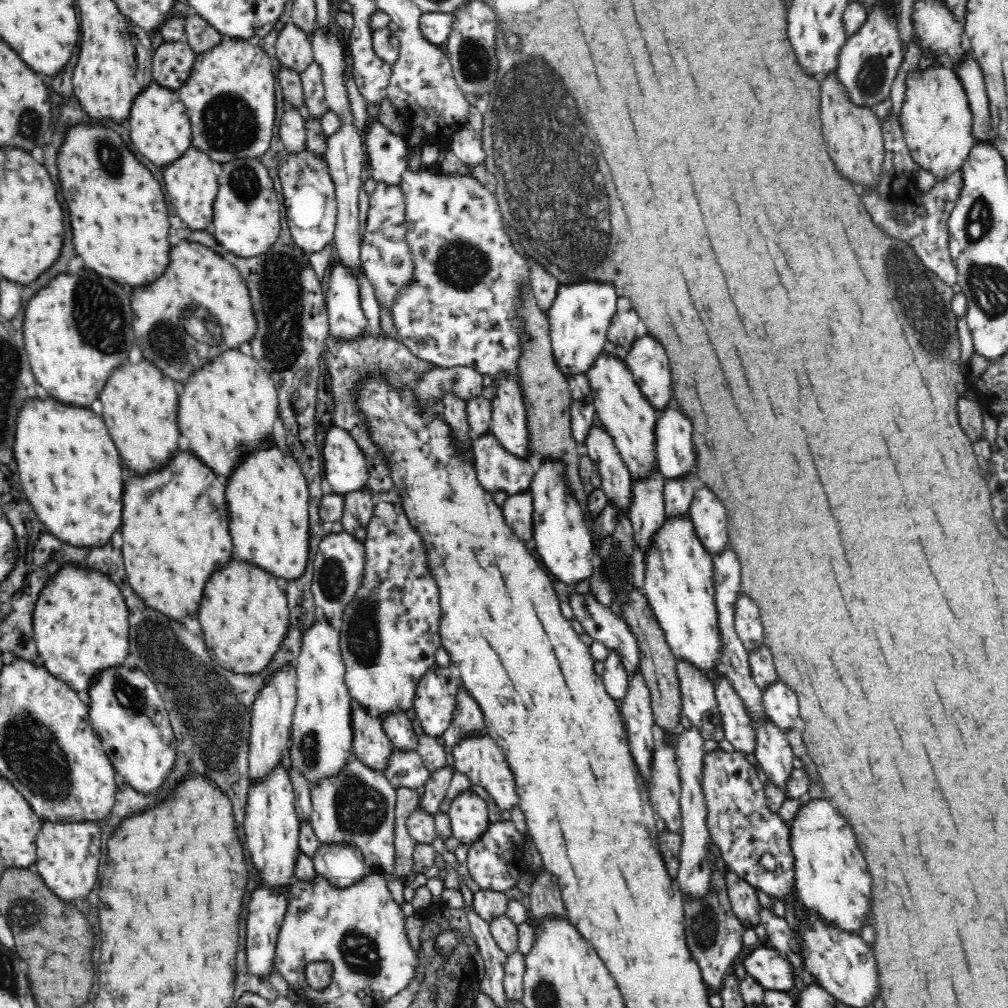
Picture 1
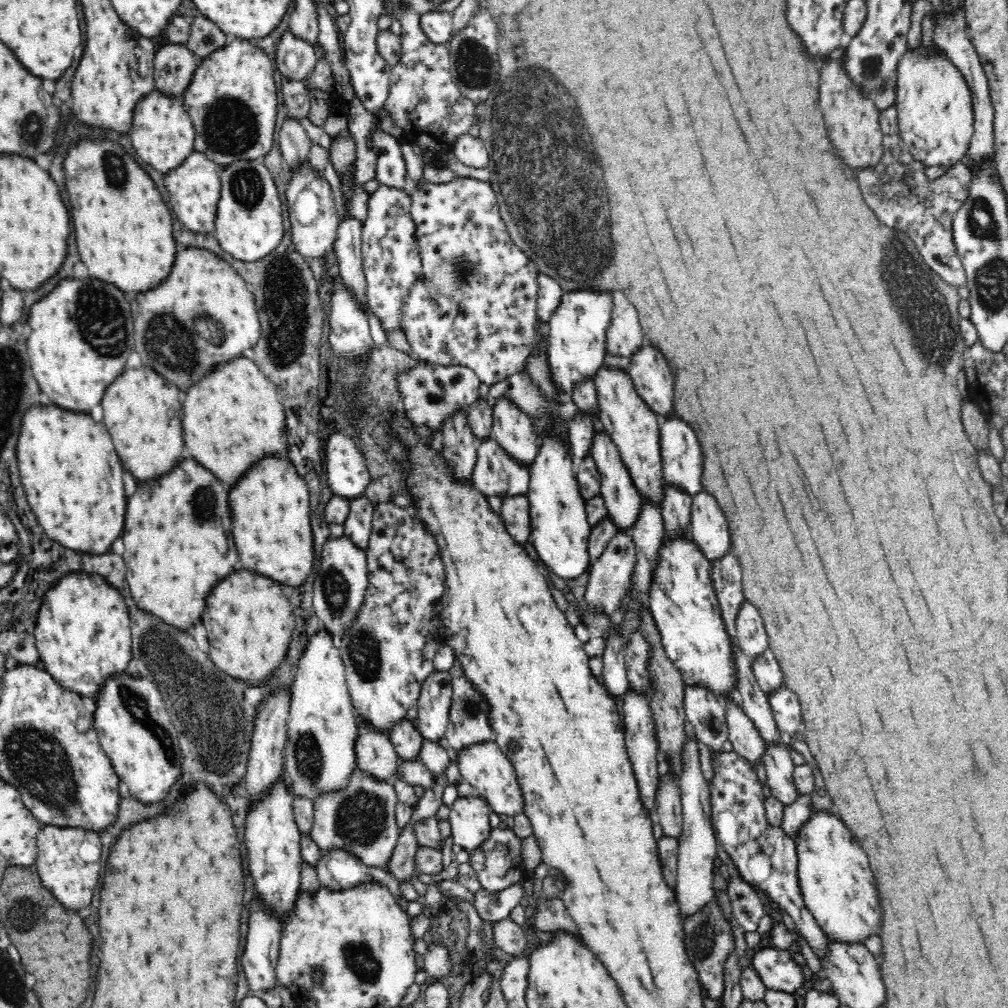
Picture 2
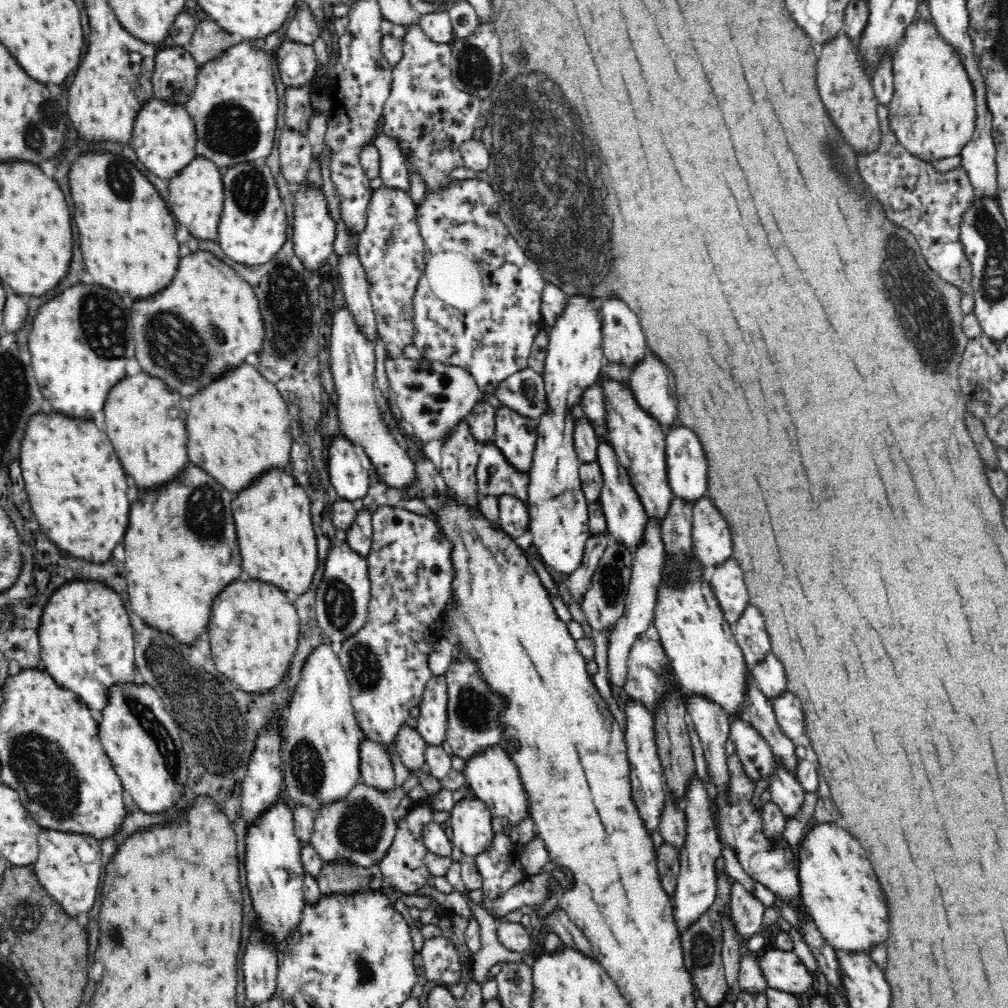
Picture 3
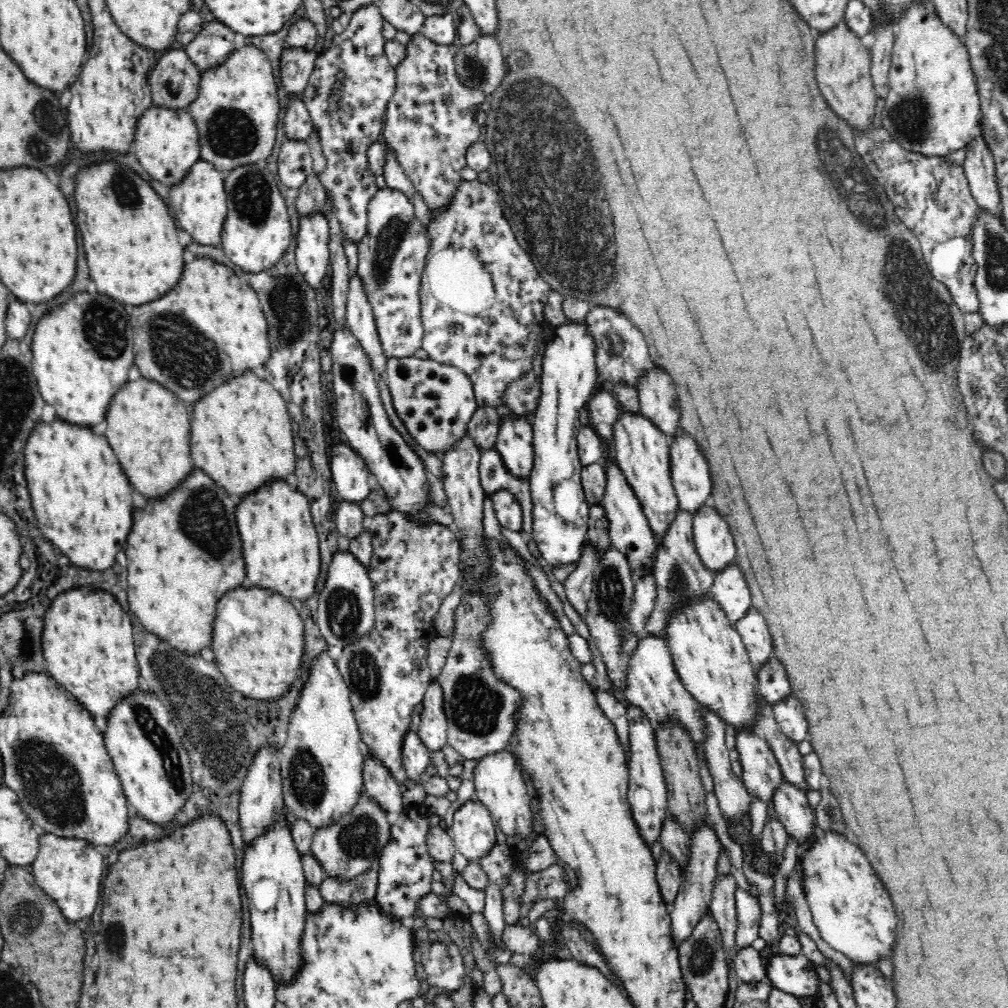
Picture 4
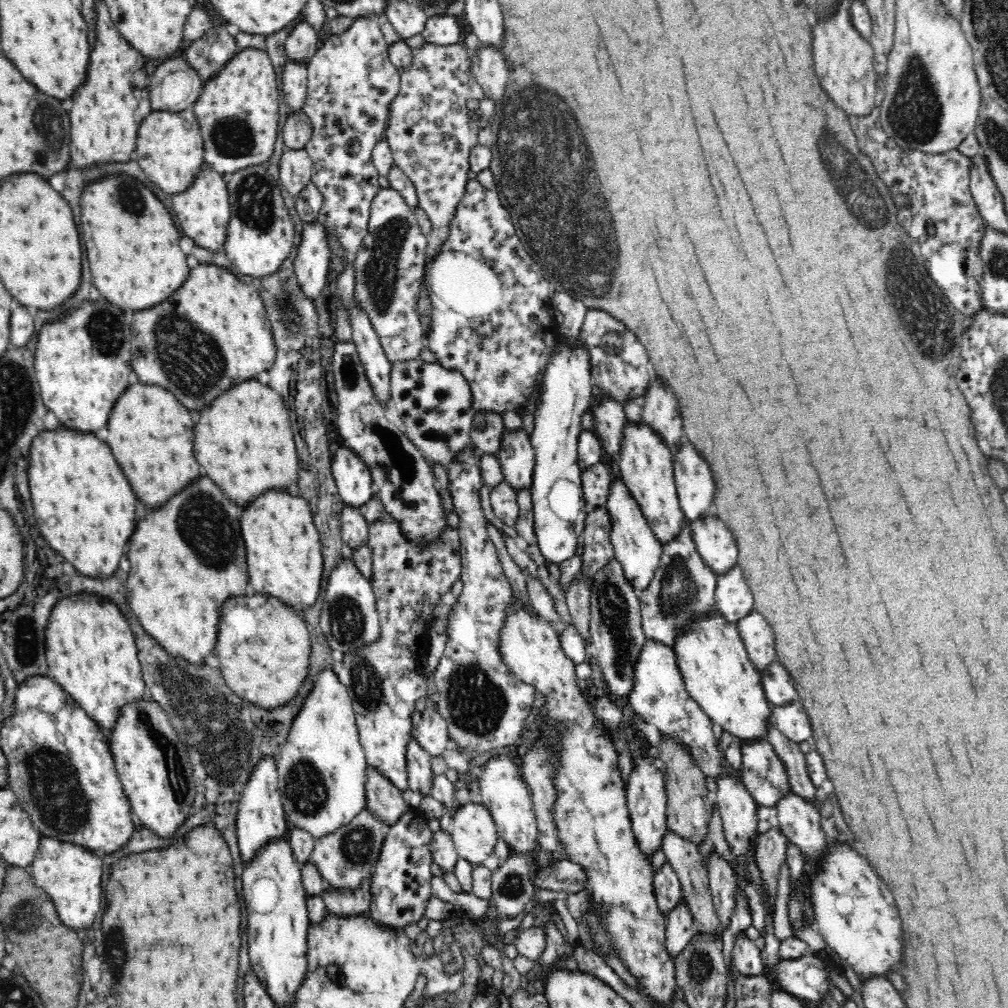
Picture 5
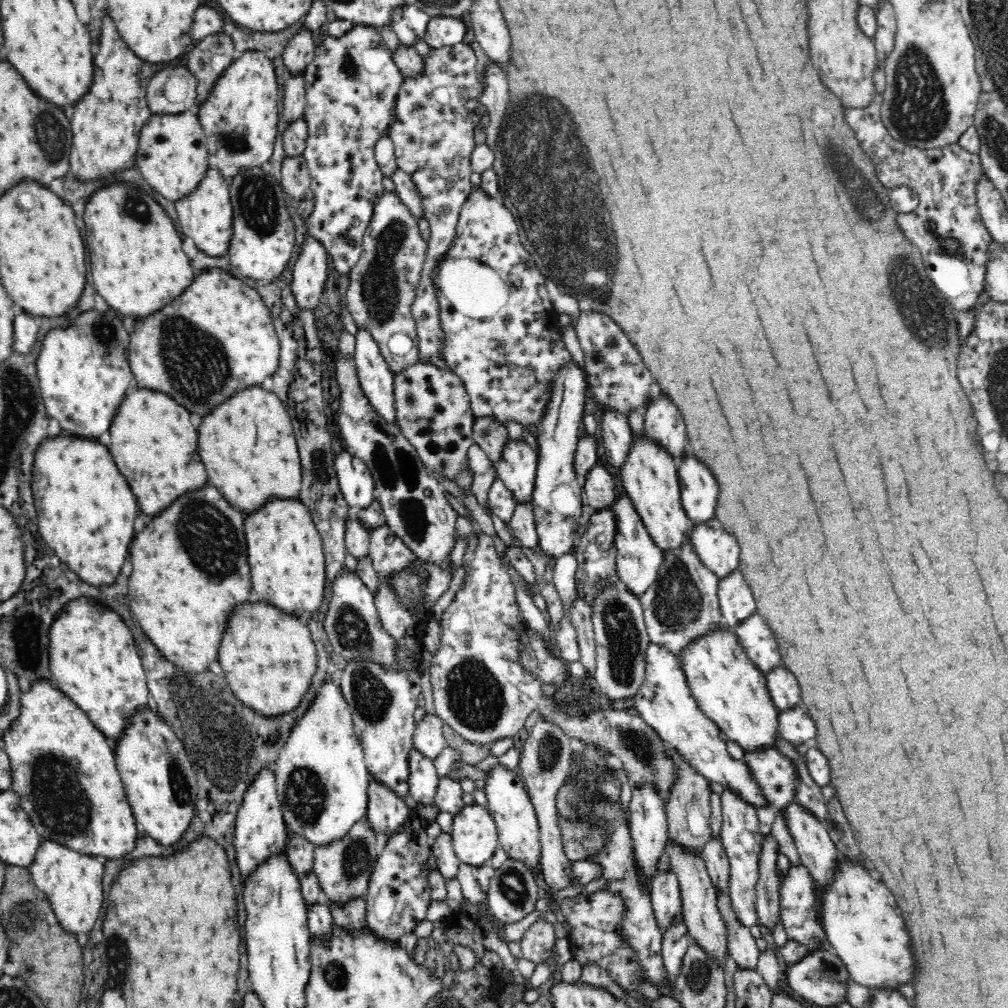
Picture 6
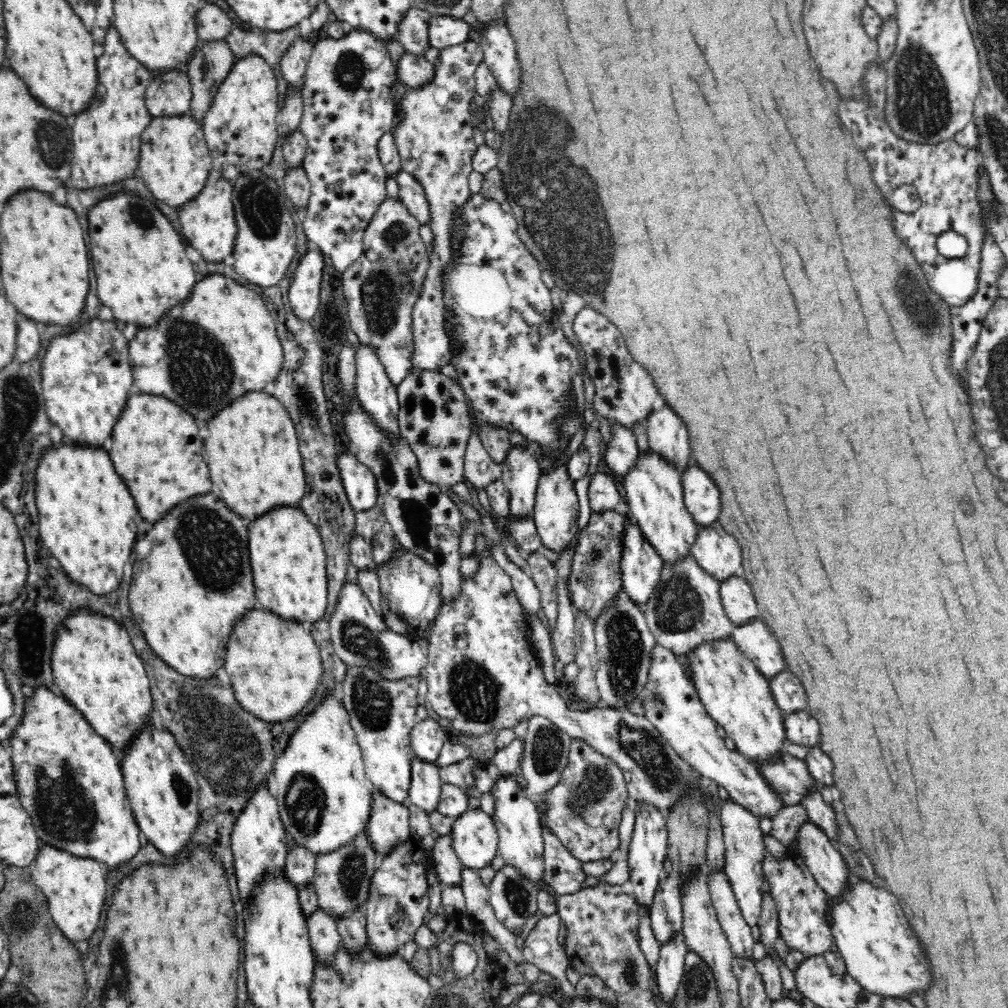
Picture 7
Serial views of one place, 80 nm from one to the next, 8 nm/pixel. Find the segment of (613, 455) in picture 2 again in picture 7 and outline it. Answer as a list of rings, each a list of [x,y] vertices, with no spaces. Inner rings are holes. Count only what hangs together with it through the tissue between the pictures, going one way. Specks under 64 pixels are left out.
[[[631,522],[626,526],[625,549],[621,559],[623,592],[636,607],[642,609],[655,594],[664,565],[656,551],[643,540],[638,527]]]

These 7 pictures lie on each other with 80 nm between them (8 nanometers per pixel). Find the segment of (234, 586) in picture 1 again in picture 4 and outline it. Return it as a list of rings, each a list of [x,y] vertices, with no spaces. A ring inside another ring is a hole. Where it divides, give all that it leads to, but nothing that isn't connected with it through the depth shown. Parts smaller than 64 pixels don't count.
[[[260,588],[238,590],[238,592],[230,592],[230,596],[226,596],[226,600],[222,600],[222,604],[218,606],[218,620],[214,622],[214,644],[212,644],[212,650],[216,654],[214,658],[224,680],[230,684],[232,690],[240,692],[244,698],[270,702],[288,694],[290,686],[300,676],[304,650],[306,650],[304,642],[306,642],[306,633],[298,606],[290,604],[280,595],[274,596],[272,592]]]

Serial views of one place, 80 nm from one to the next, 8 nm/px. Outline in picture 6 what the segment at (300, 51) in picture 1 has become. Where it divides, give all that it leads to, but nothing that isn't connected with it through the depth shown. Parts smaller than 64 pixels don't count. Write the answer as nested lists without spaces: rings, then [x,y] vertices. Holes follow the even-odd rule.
[[[290,74],[286,77],[286,82],[282,100],[282,118],[279,118],[279,121],[284,121],[284,126],[288,127],[303,119],[307,102],[303,75],[294,77]]]

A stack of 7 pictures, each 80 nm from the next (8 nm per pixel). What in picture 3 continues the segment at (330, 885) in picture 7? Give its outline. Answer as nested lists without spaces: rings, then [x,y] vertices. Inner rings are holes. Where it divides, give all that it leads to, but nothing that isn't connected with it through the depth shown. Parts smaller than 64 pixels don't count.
[[[361,782],[344,802],[323,809],[314,819],[311,845],[325,864],[346,862],[352,867],[368,868],[378,865],[394,840],[396,823],[392,820],[392,808],[406,796],[402,788],[394,792],[378,792]]]

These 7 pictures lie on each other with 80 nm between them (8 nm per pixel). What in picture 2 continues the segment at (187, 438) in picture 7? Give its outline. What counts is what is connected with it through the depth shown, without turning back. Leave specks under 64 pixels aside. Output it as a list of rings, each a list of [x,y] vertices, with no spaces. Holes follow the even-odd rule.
[[[140,368],[122,374],[122,380],[116,380],[110,386],[110,392],[106,392],[101,402],[104,406],[104,424],[112,436],[116,452],[124,468],[138,482],[158,480],[182,462],[182,404],[176,404],[176,394],[176,388],[166,384],[162,376],[150,372],[150,368]]]

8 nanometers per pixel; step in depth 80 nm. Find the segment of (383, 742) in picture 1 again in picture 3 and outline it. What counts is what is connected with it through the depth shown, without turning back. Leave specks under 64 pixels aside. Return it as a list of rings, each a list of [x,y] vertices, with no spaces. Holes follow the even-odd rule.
[[[362,740],[360,751],[360,782],[378,792],[394,792],[395,772],[383,746]]]

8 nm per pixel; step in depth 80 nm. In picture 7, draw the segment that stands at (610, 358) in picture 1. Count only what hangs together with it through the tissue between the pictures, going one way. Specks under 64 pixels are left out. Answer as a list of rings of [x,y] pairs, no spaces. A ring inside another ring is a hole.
[[[640,452],[638,464],[624,476],[623,485],[626,490],[627,504],[624,509],[628,513],[628,522],[638,527],[643,540],[656,551],[663,565],[671,568],[692,556],[701,529],[684,504],[681,473],[653,452]]]

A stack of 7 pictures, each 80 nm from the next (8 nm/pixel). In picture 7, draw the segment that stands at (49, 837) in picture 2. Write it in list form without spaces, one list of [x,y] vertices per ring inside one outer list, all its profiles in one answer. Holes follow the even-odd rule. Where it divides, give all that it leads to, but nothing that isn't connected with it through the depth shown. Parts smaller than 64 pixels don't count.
[[[43,844],[36,860],[27,868],[31,881],[44,893],[49,913],[62,934],[70,942],[88,942],[98,930],[108,896],[103,864],[92,859],[80,859],[68,851]]]

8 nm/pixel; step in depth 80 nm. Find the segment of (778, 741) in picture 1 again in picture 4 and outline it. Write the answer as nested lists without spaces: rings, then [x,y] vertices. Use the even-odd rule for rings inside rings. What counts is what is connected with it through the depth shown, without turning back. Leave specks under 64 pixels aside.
[[[784,780],[782,788],[774,794],[777,820],[788,836],[800,844],[801,849],[810,847],[820,834],[816,811],[808,805],[806,792]]]

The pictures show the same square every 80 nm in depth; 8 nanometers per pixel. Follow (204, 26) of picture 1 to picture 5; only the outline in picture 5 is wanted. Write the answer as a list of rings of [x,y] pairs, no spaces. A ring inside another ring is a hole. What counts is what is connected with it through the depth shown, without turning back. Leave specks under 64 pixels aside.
[[[212,28],[202,38],[189,42],[182,56],[188,62],[188,65],[198,72],[198,76],[200,76],[205,85],[228,65],[232,57],[237,56],[238,47],[236,47],[234,40],[235,38],[232,38],[224,28]]]

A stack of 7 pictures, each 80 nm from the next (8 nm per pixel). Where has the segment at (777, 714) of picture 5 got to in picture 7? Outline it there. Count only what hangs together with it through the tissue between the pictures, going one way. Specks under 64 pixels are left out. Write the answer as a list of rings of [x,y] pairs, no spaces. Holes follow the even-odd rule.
[[[806,710],[785,714],[786,738],[789,743],[801,744],[812,748],[818,744],[820,726],[818,720],[810,716]]]

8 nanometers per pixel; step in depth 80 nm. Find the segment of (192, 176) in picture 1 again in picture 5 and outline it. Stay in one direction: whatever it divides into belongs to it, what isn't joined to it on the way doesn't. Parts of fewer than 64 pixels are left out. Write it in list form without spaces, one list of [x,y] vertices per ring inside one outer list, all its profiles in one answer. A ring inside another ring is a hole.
[[[207,163],[202,164],[202,170],[189,191],[172,197],[172,207],[176,213],[174,218],[180,222],[182,232],[200,248],[206,248],[210,252],[223,252],[228,236],[231,210],[226,179]]]

